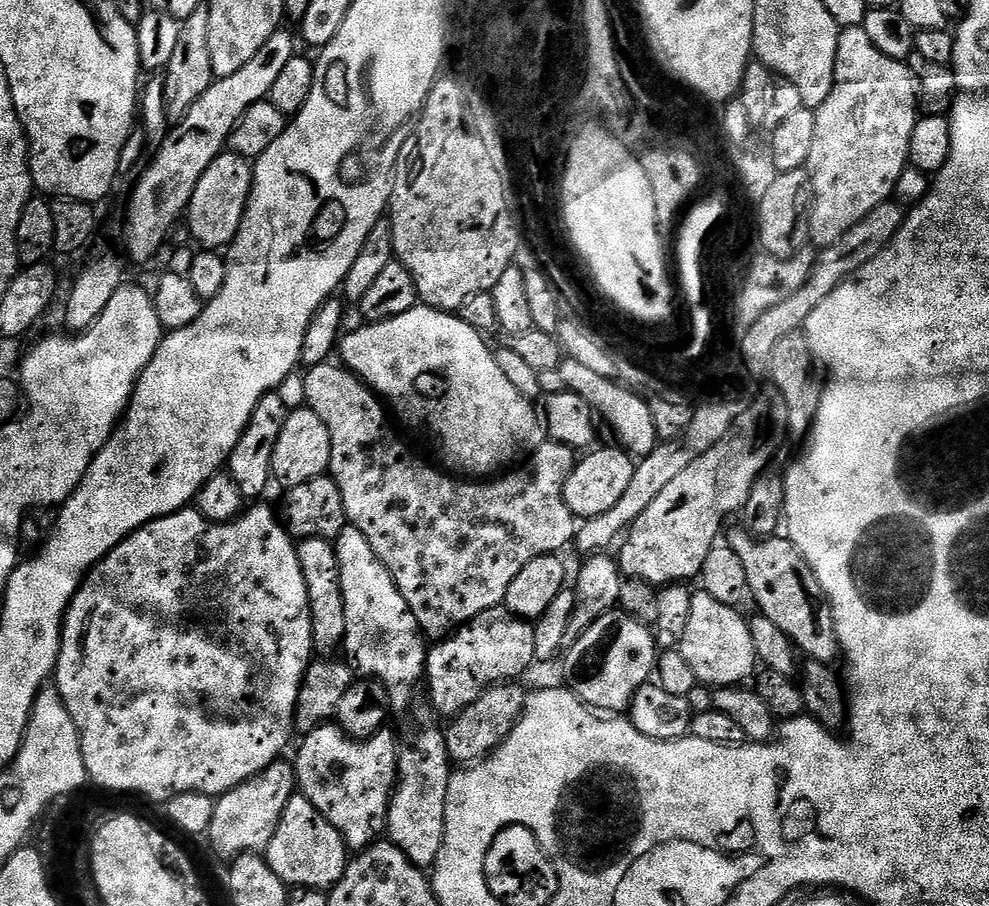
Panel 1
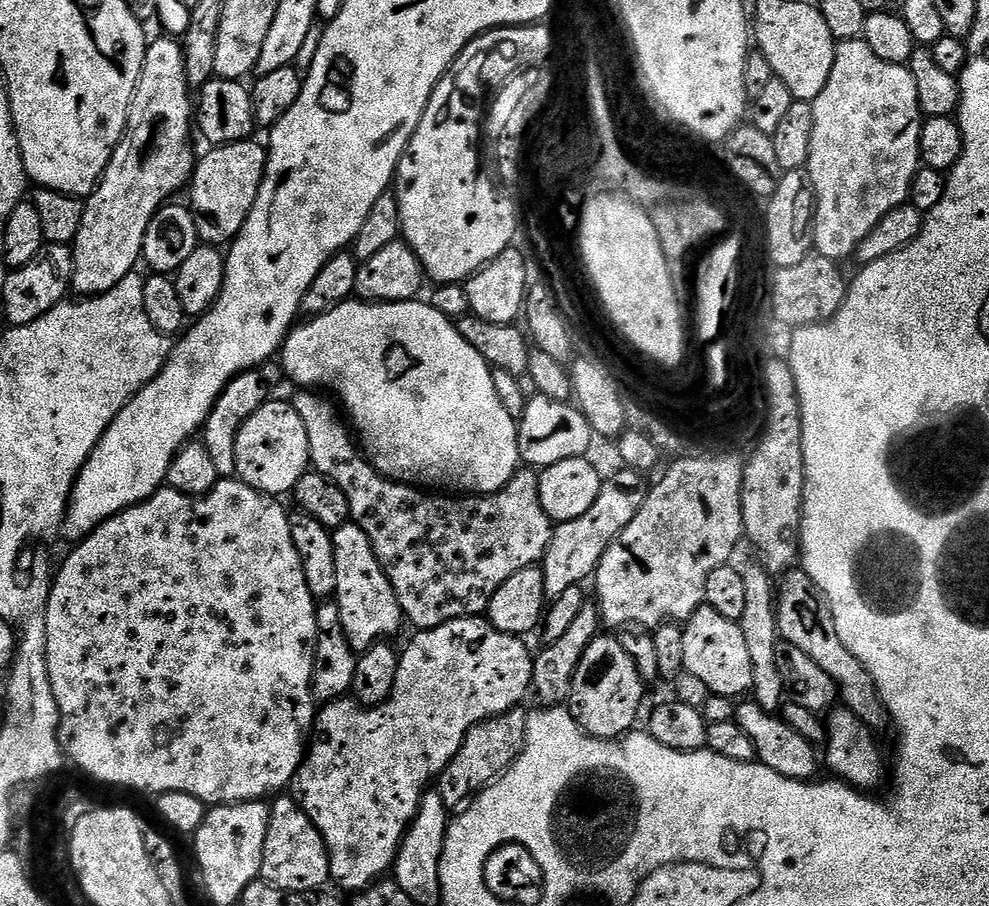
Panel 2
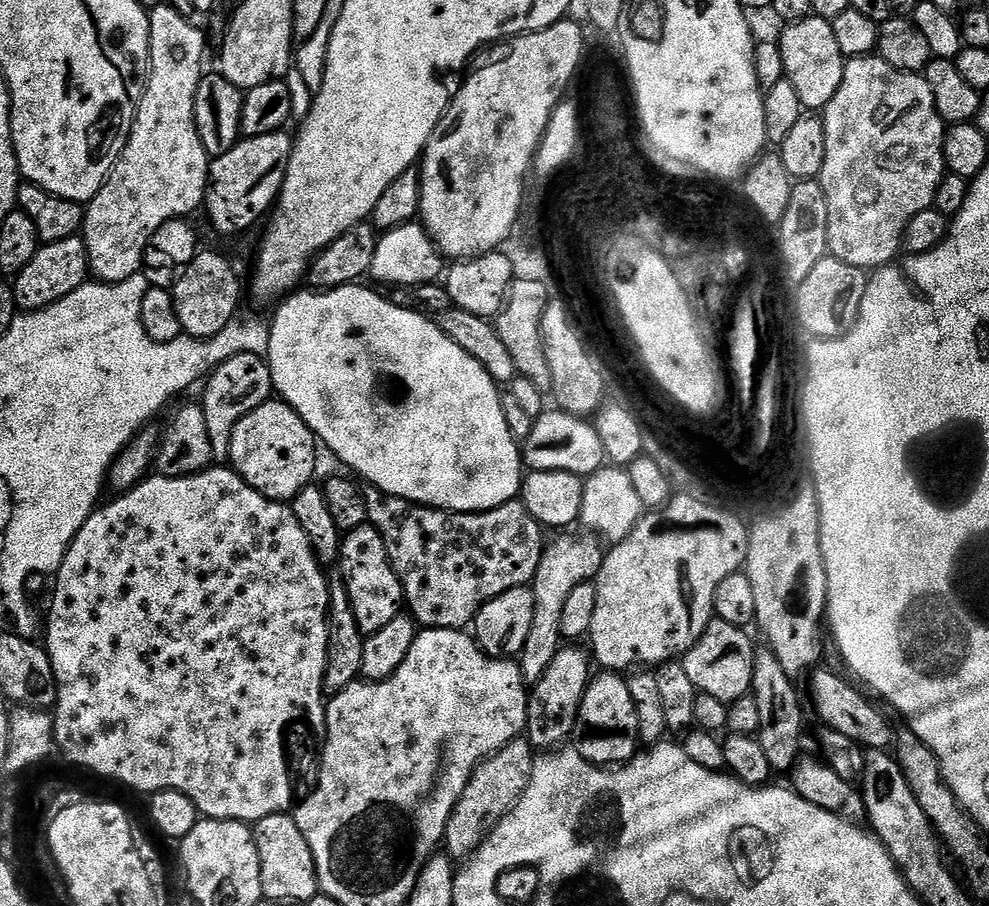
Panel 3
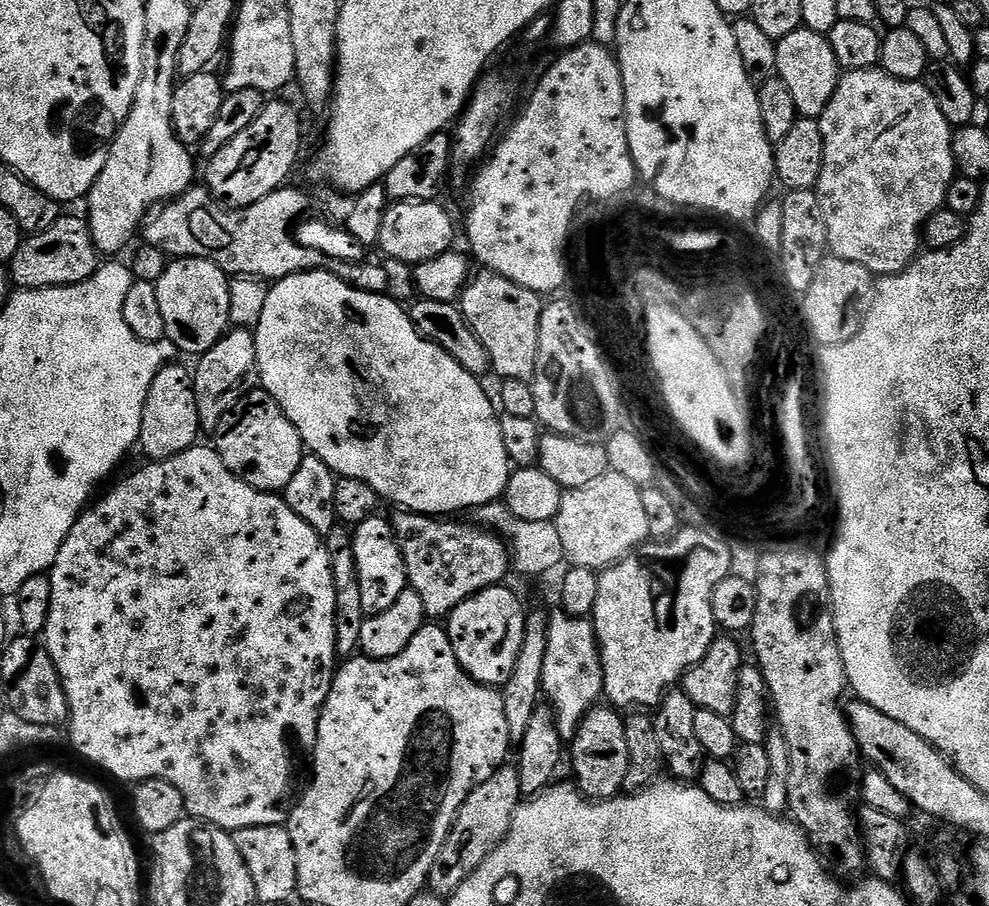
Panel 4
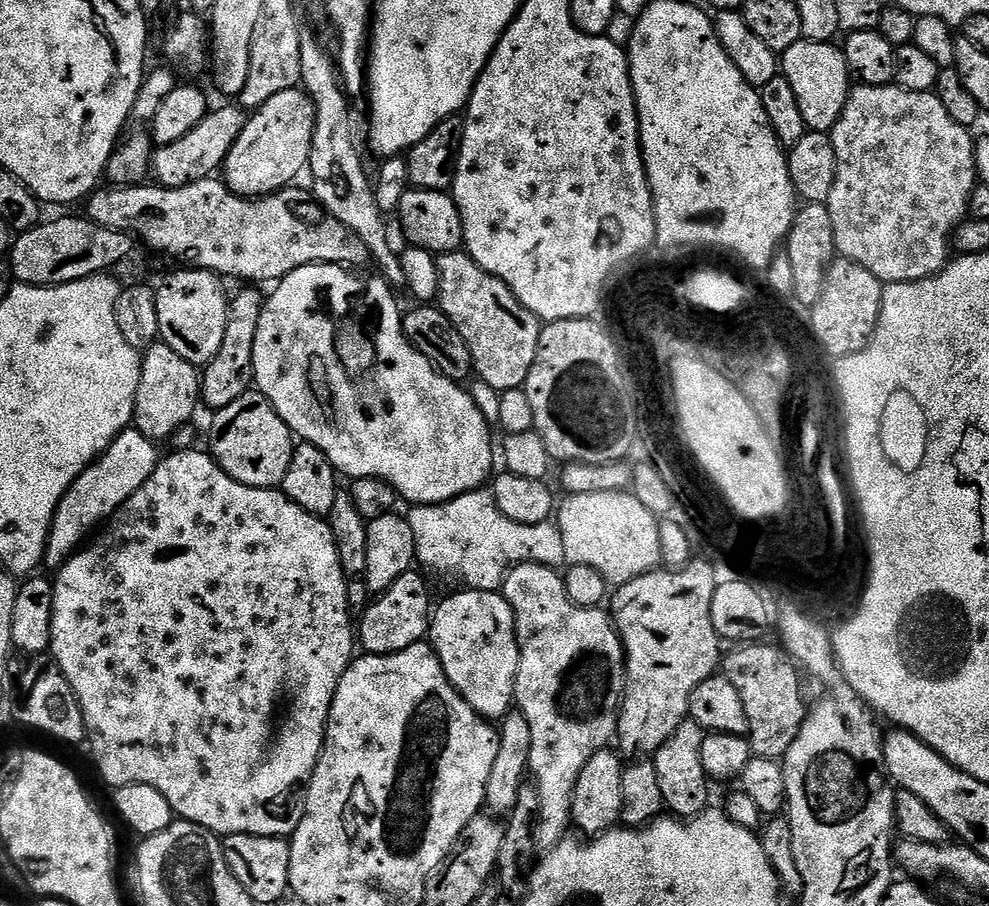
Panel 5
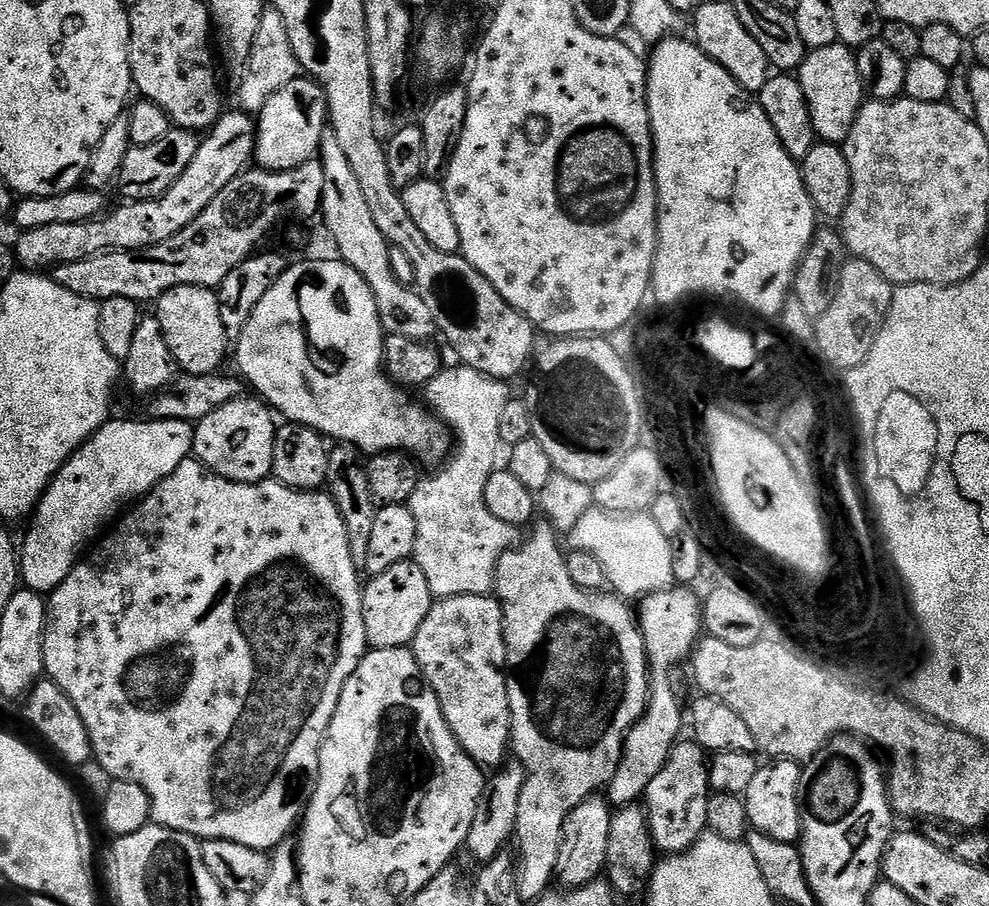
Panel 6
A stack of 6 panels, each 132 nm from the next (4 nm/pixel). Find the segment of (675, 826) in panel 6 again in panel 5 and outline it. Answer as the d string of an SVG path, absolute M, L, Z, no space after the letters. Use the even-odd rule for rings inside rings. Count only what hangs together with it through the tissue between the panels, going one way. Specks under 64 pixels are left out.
M689 718L682 721L678 726L678 730L674 730L674 734L670 734L670 738L666 738L664 745L656 751L654 763L658 770L658 787L662 789L665 809L673 817L695 818L709 807L708 787L710 787L710 781L706 770L702 770L702 742L704 741L705 735L705 728Z

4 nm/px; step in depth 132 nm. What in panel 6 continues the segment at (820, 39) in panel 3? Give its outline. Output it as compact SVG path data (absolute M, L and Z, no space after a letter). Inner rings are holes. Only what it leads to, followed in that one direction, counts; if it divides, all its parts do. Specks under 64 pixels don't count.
M839 42L811 49L800 63L798 79L802 94L806 94L817 137L825 144L843 145L858 118L861 106L866 103L866 89L853 49L845 48Z

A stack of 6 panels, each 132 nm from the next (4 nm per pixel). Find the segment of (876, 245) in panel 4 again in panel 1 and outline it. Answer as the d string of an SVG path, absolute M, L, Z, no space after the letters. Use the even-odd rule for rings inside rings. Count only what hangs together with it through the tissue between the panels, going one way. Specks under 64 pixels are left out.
M862 26L843 29L838 38L834 87L830 90L830 98L826 98L826 102L822 102L822 106L815 109L815 113L814 146L810 149L810 158L806 165L812 179L812 217L808 227L808 235L811 243L817 249L823 250L829 248L834 242L838 242L838 238L842 238L842 234L846 234L846 230L850 230L850 226L858 226L858 222L862 222L862 218L866 218L866 214L870 214L870 210L874 210L878 206L885 204L886 201L893 199L898 186L898 177L900 177L904 168L909 167L910 134L914 134L914 126L918 119L918 85L916 76L905 61L886 58L886 54L882 54L882 50L878 50L878 46L874 46L874 42L870 42L870 34L866 34L866 30Z

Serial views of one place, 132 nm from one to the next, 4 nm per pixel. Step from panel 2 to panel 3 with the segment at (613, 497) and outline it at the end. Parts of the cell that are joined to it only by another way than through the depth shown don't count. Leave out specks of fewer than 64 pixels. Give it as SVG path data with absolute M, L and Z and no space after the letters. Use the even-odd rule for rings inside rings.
M560 534L556 541L549 543L545 547L543 556L540 557L540 565L536 571L536 578L532 581L530 587L534 594L534 622L530 622L530 634L526 634L526 646L518 657L520 672L524 676L525 685L531 686L538 682L538 678L542 678L542 674L546 670L546 666L550 664L554 658L554 654L562 647L562 637L560 627L562 626L562 610L566 607L566 598L570 598L570 590L574 590L574 586L585 584L591 581L600 572L600 567L604 564L606 555L605 549L600 549L601 541L595 535L586 534L588 536L564 536L568 534Z

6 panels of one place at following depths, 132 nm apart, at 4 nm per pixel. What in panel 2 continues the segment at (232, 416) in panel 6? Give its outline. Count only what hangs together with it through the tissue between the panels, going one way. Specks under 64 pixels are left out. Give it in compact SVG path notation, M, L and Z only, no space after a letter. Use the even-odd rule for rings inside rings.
M269 398L264 405L238 430L236 439L236 476L246 486L264 493L273 498L284 498L291 493L296 484L302 479L304 473L310 468L310 438L306 438L306 426L302 426L302 418L298 410L292 407L287 399L275 400Z

